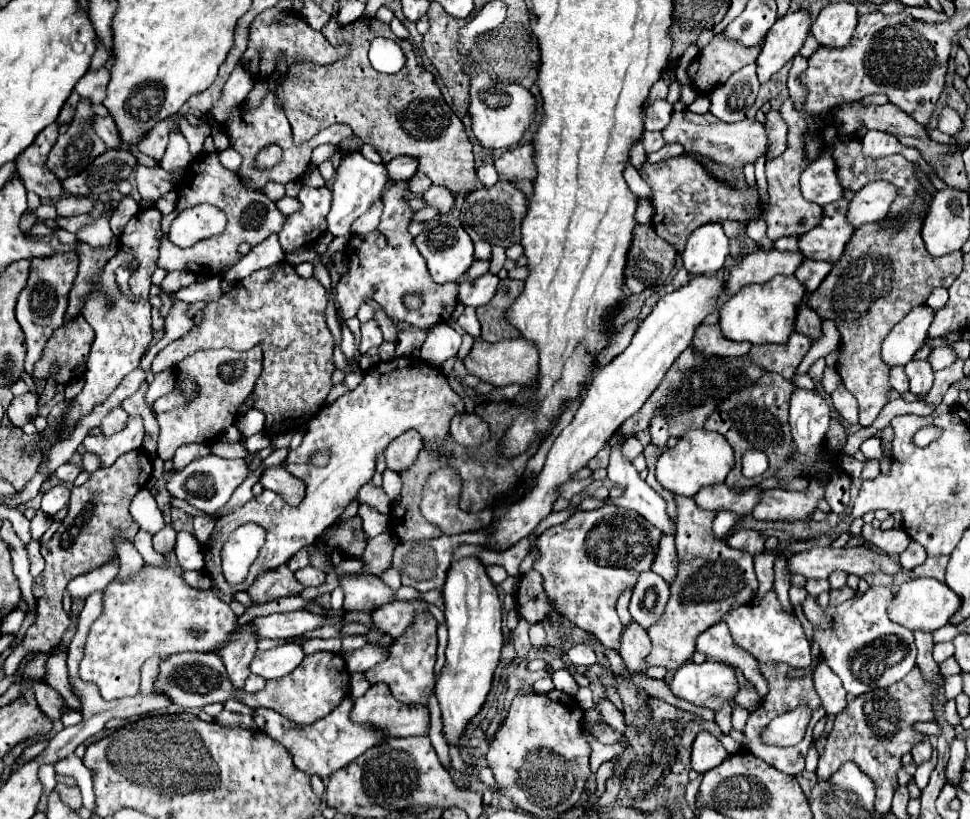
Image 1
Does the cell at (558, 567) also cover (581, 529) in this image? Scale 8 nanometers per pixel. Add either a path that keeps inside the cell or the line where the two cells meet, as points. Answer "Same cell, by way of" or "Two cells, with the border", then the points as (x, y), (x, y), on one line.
Same cell, by way of (574, 553)

